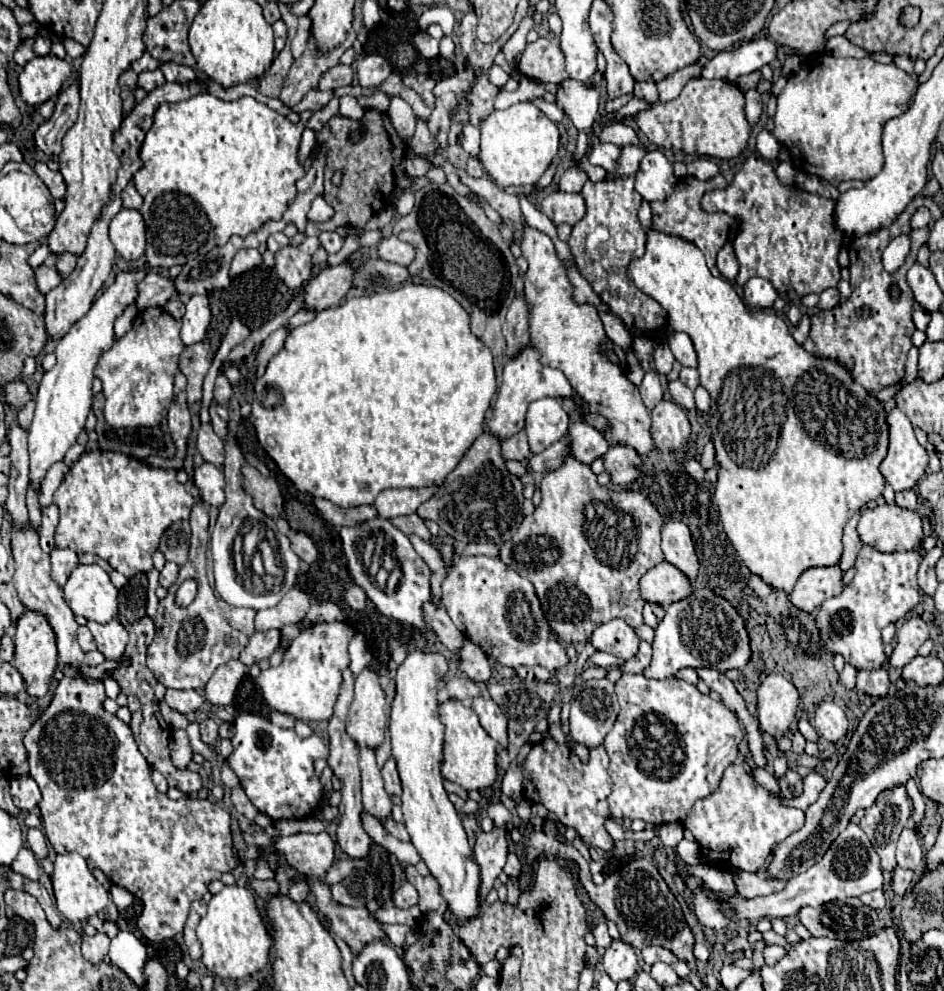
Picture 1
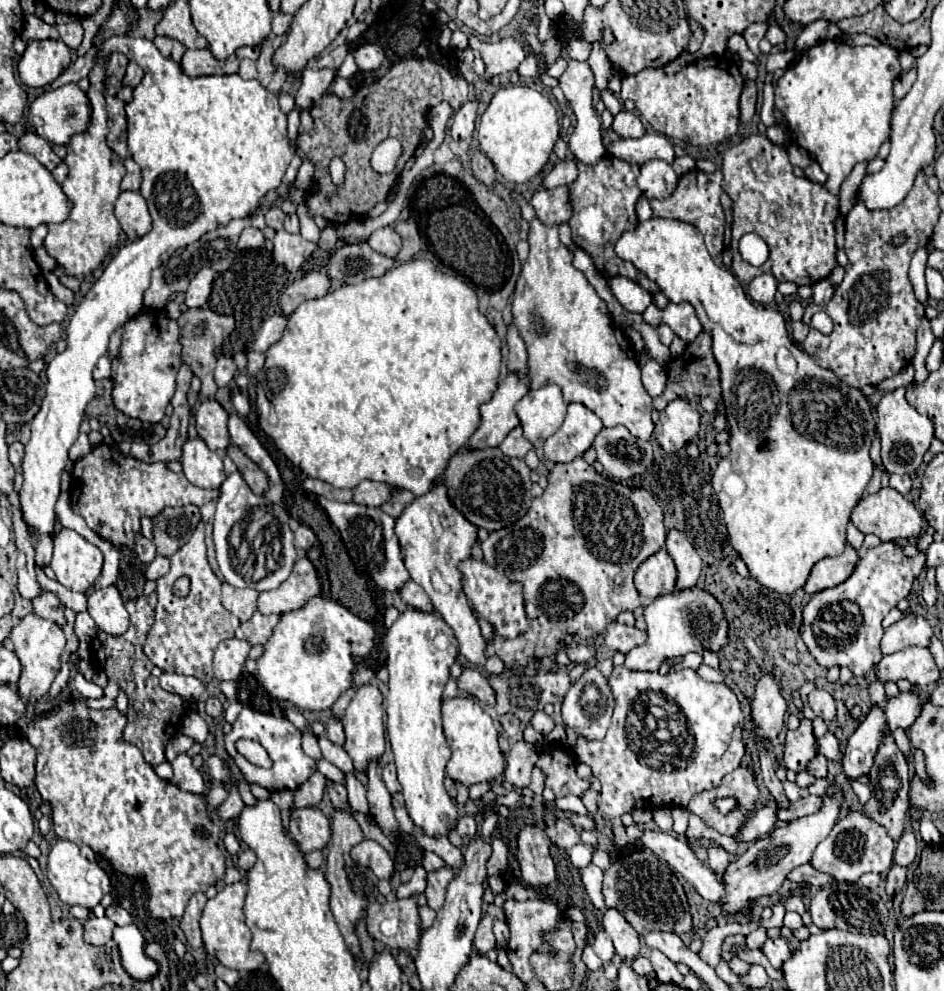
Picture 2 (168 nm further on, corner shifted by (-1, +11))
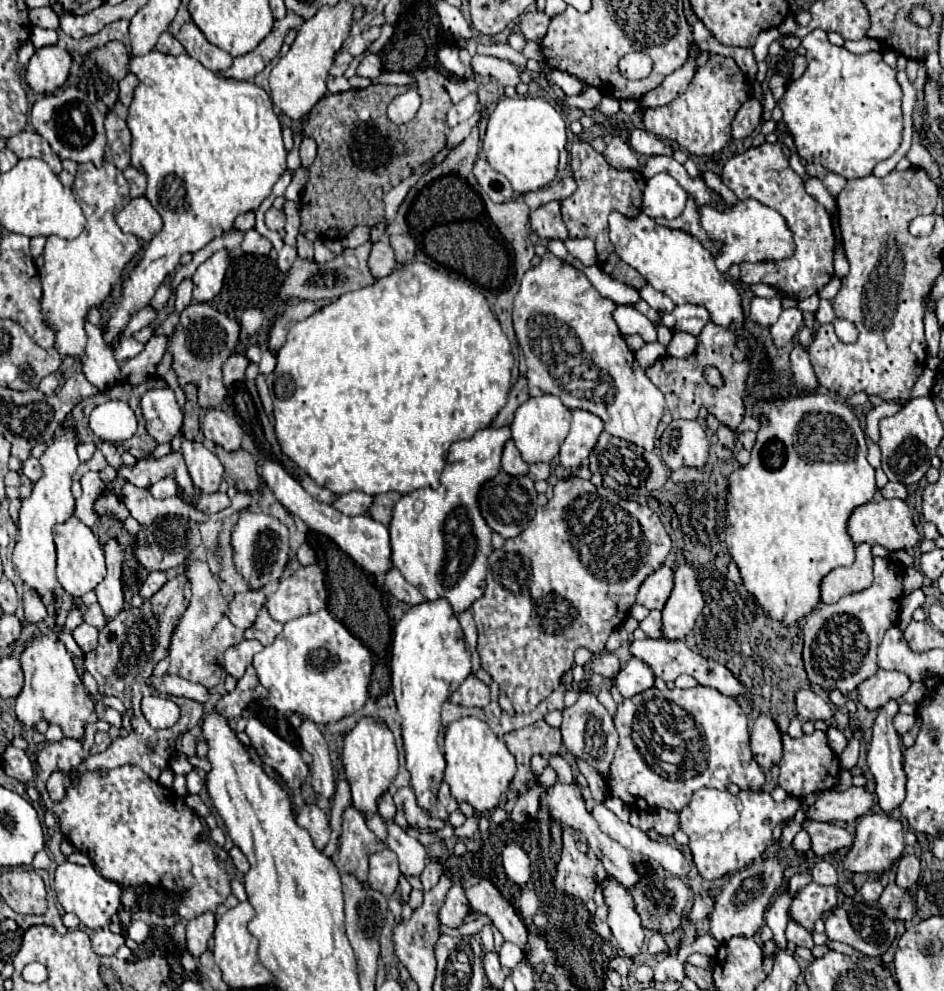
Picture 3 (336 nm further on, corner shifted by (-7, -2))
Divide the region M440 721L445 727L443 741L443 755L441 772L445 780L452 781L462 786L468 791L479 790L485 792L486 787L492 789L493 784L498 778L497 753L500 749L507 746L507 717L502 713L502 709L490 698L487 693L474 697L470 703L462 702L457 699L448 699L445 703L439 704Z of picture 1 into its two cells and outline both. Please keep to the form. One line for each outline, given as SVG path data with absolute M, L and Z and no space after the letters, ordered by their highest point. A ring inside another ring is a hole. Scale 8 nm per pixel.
M483 693L470 702L472 709L476 711L480 724L497 743L500 749L507 746L507 717L502 713L502 709L490 698L487 693Z
M448 699L445 703L439 704L440 721L445 727L445 735L443 741L443 755L441 772L445 780L452 781L457 785L462 786L468 791L479 790L485 792L486 787L492 789L493 784L498 778L497 753L499 750L499 743L492 739L488 732L483 729L480 724L478 715L470 703L462 702L457 699Z

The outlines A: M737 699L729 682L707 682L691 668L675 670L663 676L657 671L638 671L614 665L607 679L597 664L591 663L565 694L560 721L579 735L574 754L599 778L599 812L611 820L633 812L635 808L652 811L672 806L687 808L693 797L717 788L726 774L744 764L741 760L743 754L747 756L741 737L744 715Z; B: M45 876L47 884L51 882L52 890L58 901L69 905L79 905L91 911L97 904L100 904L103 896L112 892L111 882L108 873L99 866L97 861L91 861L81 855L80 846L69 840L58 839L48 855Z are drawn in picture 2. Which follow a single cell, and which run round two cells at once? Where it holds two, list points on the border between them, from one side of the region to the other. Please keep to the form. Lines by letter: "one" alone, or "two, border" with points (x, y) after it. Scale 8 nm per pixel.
A: two, border (608, 679), (614, 699), (614, 708), (606, 733), (601, 739), (589, 739), (579, 735)
B: one

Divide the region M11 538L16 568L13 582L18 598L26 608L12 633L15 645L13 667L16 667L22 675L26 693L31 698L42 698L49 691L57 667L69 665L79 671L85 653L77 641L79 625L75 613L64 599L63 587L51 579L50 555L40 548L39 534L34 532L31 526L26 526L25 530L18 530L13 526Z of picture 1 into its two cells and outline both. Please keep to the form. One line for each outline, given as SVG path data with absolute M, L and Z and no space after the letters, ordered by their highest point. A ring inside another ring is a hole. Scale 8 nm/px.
M13 526L12 553L15 561L16 571L13 582L18 592L18 598L24 604L24 608L34 611L43 616L54 631L60 665L69 665L80 670L85 657L84 651L79 647L77 632L79 625L75 619L75 613L68 607L62 592L62 588L52 581L50 576L50 555L44 553L39 545L39 534L26 526L25 530L18 530Z
M25 610L18 619L12 633L15 651L13 667L16 667L26 684L26 693L31 698L42 698L49 691L53 676L59 667L58 648L54 631L51 630L47 620L34 611Z

